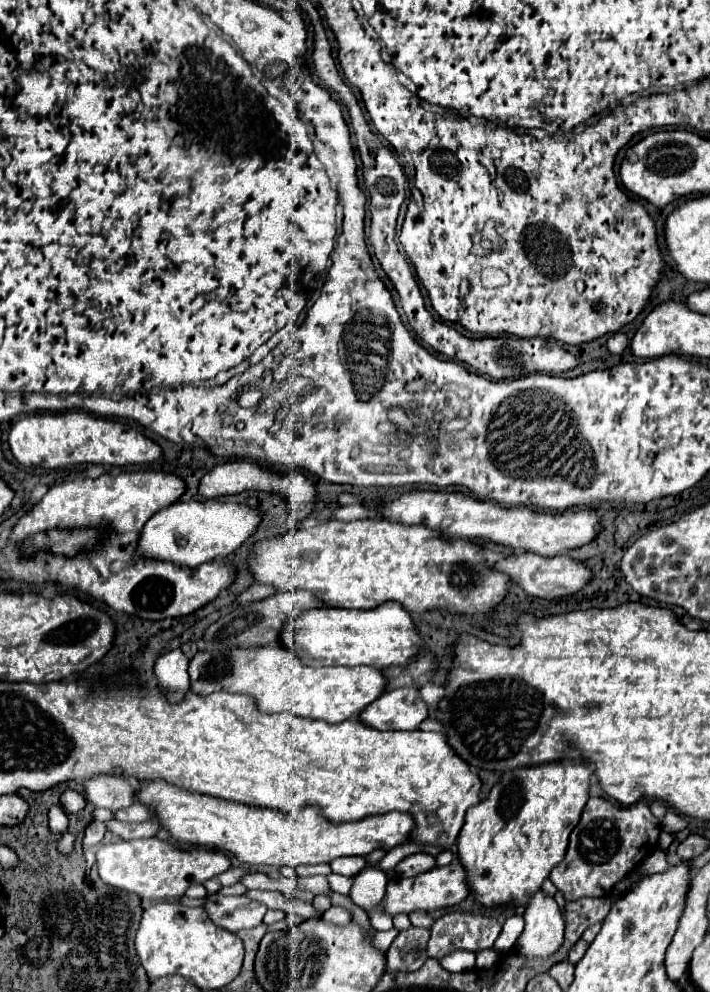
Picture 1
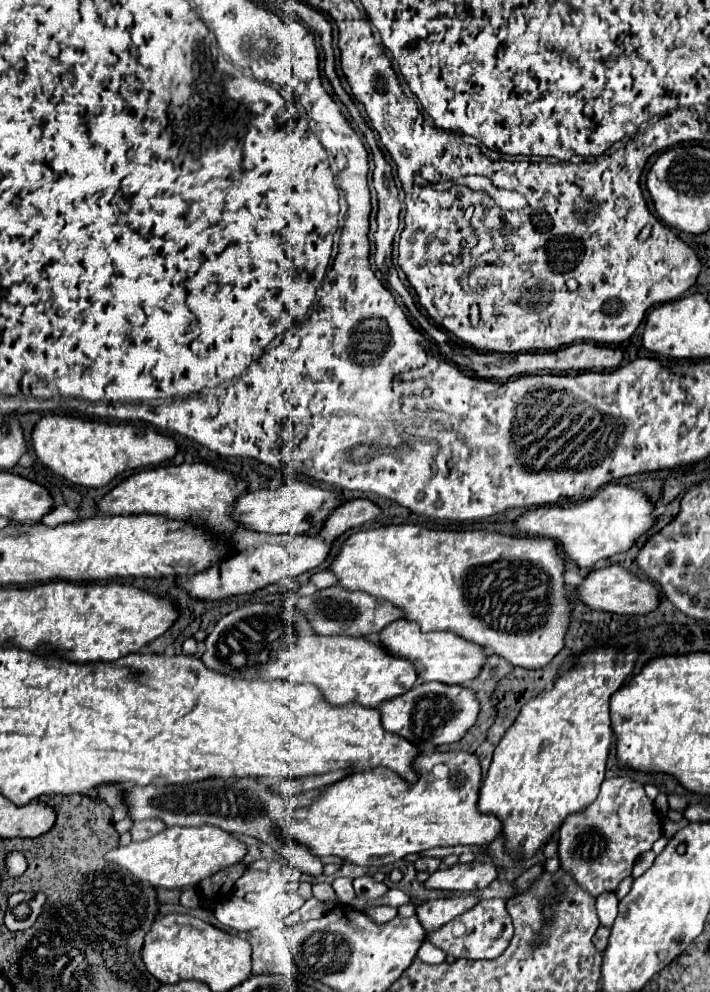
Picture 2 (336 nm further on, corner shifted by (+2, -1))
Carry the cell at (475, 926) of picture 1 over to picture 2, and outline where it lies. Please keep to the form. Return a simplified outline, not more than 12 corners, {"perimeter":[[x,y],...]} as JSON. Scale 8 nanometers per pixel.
{"perimeter":[[500,898],[428,938],[454,958],[496,958],[514,928]]}

